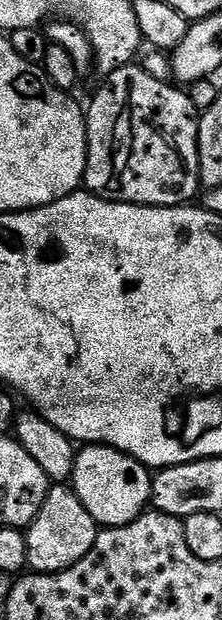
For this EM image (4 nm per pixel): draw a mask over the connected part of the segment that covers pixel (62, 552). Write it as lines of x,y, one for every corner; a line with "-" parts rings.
67,484
50,487
37,512
37,516
26,527
27,566
37,574
56,574
77,564
93,548
101,527
89,516
85,504

